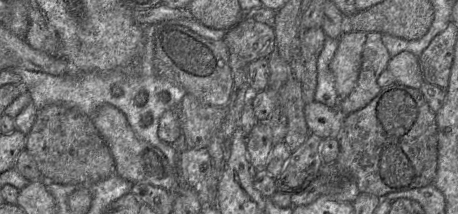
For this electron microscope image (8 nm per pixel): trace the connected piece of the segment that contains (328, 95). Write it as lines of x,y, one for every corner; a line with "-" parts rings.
326,37
324,47
317,56
317,86
315,101
321,102
329,108
339,106
339,97
335,89
335,81
330,63
339,46
339,39

